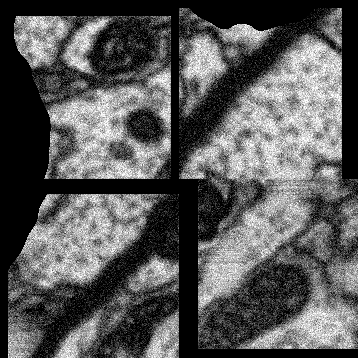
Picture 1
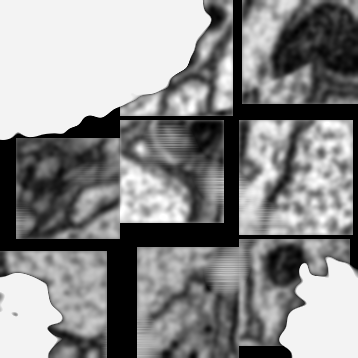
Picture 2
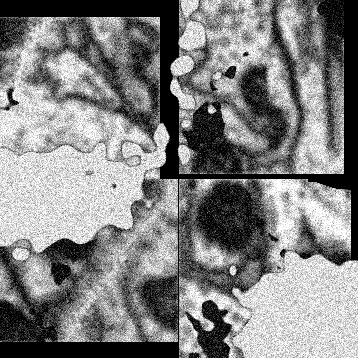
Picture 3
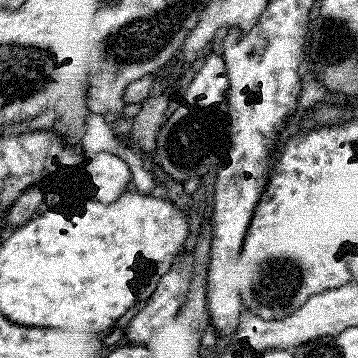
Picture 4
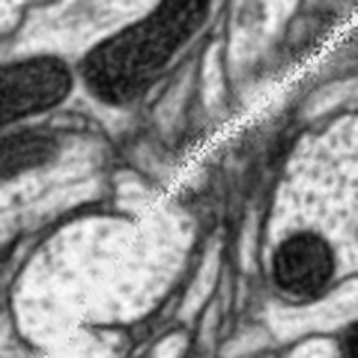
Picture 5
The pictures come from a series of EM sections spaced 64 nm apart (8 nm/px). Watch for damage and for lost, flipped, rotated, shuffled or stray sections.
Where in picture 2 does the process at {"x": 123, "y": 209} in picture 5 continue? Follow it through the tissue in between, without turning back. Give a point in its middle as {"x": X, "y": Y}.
{"x": 94, "y": 197}

